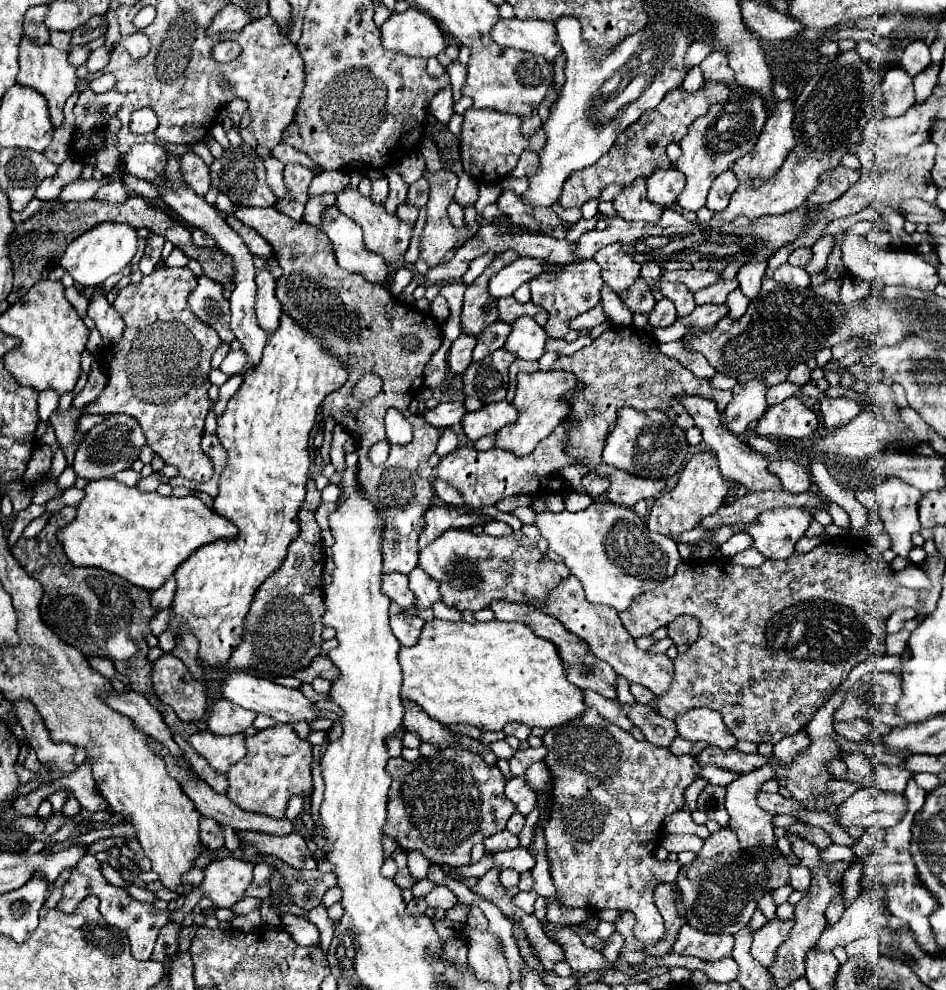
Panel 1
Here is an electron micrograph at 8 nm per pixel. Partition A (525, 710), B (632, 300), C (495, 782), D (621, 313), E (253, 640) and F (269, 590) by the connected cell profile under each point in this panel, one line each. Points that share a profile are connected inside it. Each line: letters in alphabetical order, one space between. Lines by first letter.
A
B
C
D
E F

